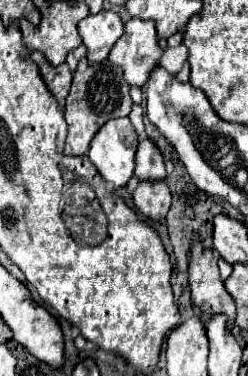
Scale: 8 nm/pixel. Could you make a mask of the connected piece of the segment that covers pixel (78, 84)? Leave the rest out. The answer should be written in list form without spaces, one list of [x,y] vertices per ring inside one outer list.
[[[87,59],[79,61],[77,71],[73,73],[71,93],[65,105],[65,121],[69,125],[69,135],[65,141],[65,155],[87,155],[89,143],[99,127],[105,121],[115,117],[127,117],[131,113],[133,101],[129,97],[129,83],[123,79],[123,69],[111,61],[101,61],[99,65],[89,65]]]

